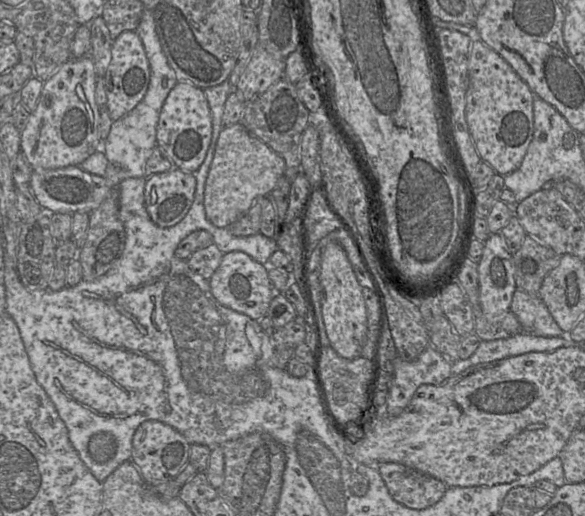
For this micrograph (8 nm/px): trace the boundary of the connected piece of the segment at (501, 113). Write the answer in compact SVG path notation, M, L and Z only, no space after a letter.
M480 39L472 40L469 51L465 116L482 161L501 176L519 168L533 136L533 93L513 68Z

